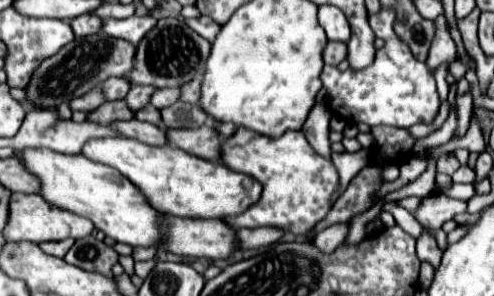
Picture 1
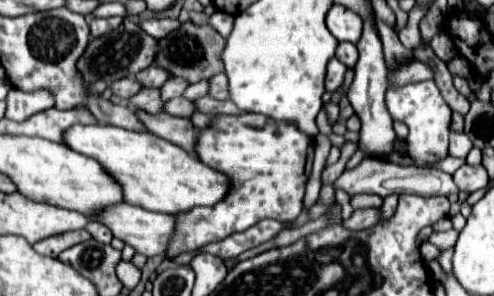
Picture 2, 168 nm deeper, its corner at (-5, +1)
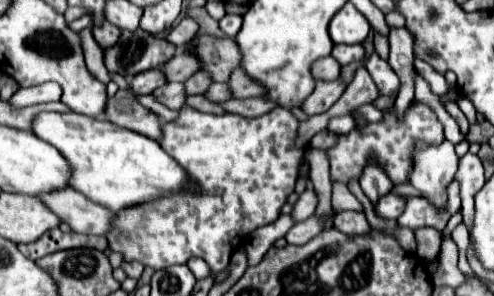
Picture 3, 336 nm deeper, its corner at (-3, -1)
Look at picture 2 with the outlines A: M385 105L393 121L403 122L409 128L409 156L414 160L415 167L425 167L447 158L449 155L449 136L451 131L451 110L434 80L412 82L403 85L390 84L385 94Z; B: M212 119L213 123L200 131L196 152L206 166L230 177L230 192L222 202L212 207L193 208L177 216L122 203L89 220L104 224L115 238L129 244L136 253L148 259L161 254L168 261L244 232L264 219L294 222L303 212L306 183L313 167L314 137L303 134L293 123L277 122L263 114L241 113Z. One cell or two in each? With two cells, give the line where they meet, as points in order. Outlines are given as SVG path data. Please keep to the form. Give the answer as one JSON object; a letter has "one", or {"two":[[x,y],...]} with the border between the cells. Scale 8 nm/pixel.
{"A":"one","B":{"two":[[176,216],[176,225],[165,249],[165,255]]}}

